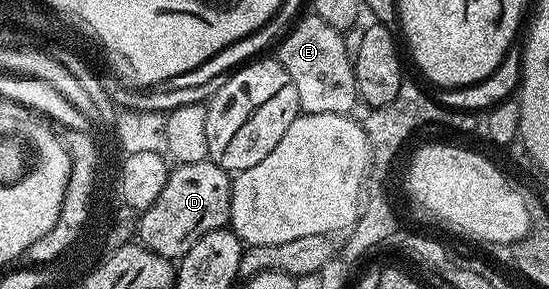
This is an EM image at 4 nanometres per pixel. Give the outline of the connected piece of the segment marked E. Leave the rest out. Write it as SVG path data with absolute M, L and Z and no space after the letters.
M316 16L302 17L289 35L281 39L279 60L295 84L295 93L304 113L352 115L353 109L359 106L353 58L347 47L342 31L331 28L331 24Z

